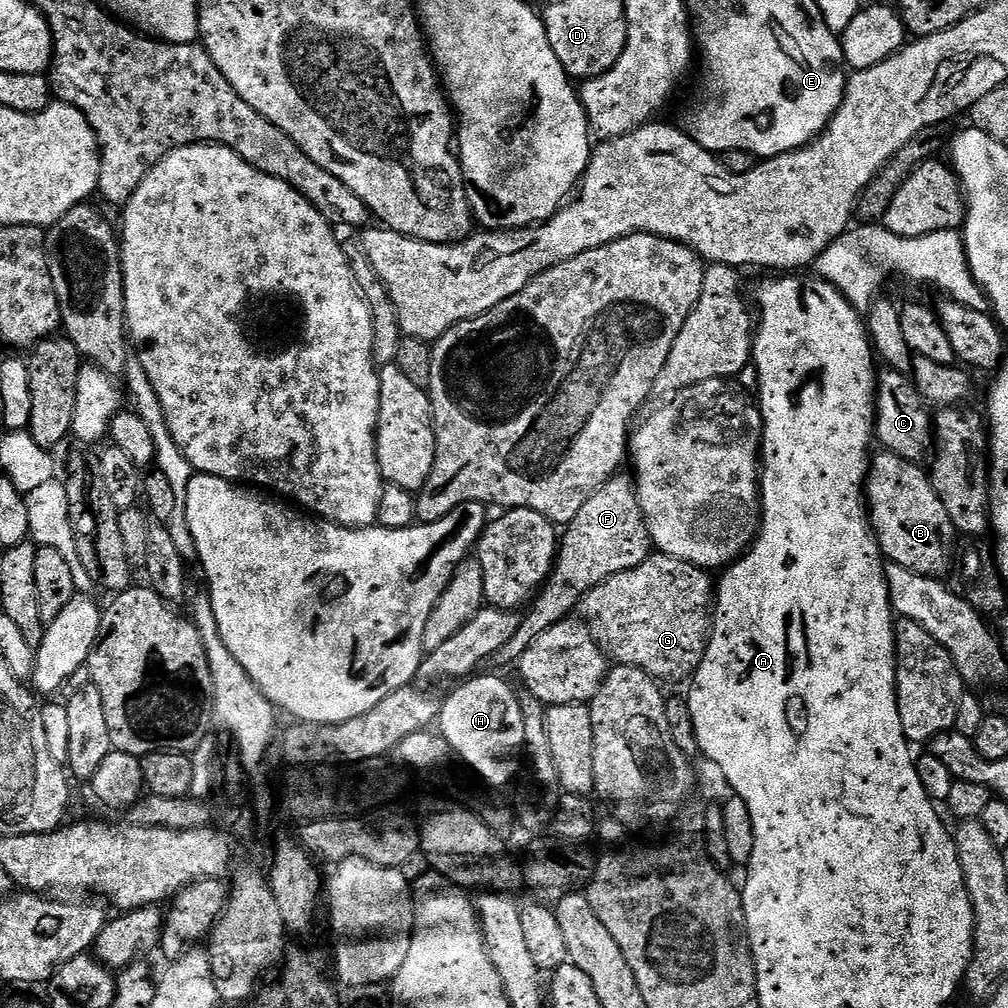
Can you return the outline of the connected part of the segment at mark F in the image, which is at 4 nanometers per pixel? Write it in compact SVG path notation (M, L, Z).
M624 475L611 476L597 492L590 494L590 498L586 498L586 506L582 506L582 510L578 510L578 514L574 514L574 518L563 529L558 540L556 563L552 566L552 573L549 574L544 587L531 601L530 607L521 615L520 628L514 634L514 638L510 638L510 642L506 642L502 650L498 650L494 657L495 663L515 665L520 656L526 654L530 642L535 642L541 634L546 634L550 626L569 619L579 609L581 598L590 590L594 590L594 586L606 582L606 578L614 578L614 574L634 570L634 566L646 562L649 556L653 555L654 545L648 533L648 523L644 521L640 509L640 500L636 497L633 477Z

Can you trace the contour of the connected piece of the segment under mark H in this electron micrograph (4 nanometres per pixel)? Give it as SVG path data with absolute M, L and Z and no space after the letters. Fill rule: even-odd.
M473 675L456 686L460 688L454 689L448 697L446 695L443 697L440 705L438 731L446 738L446 742L450 742L450 746L456 751L461 761L479 779L481 776L486 783L493 784L496 788L504 788L508 783L511 785L517 779L518 760L516 764L516 755L521 755L524 747L524 719L520 709L520 696L512 693L512 688L506 681L499 680L496 676L484 675Z

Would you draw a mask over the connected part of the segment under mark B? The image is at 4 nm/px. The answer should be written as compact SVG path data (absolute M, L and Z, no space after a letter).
M877 451L871 457L866 481L868 514L880 551L891 563L923 576L940 578L957 559L958 533L942 498L934 490L929 473L920 468L923 467L919 463L898 458L893 452Z

